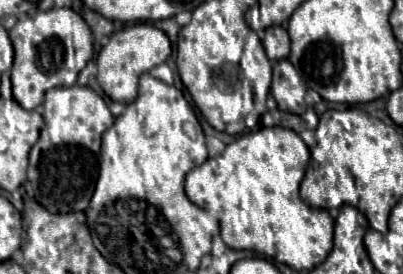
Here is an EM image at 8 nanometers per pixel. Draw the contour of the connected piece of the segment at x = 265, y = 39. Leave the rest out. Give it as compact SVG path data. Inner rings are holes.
M271 26L263 30L259 36L269 60L283 60L289 56L289 36L283 26Z

